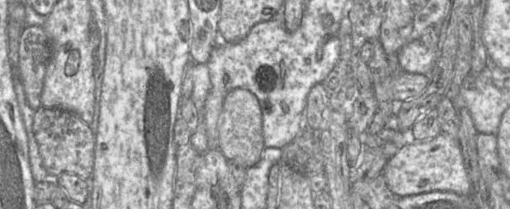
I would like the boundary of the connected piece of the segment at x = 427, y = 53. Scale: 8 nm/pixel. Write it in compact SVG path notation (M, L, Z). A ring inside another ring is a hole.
M419 40L407 43L397 54L402 71L428 77L436 61L436 48L429 49Z

